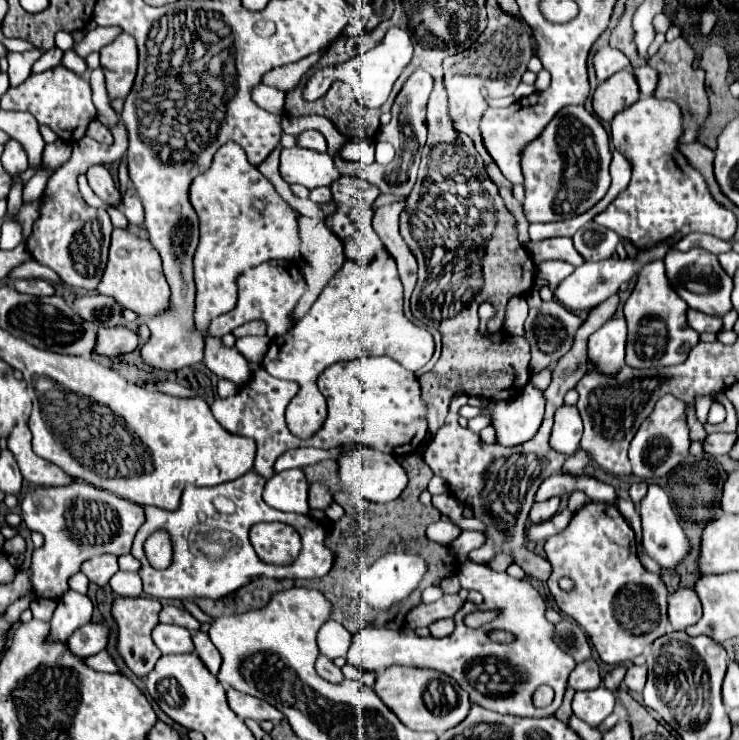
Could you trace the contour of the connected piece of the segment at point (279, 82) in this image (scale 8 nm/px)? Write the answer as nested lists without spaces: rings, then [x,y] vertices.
[[[323,52],[313,54],[313,56],[307,56],[307,58],[303,58],[303,60],[295,62],[295,64],[285,64],[281,68],[273,68],[261,80],[263,80],[263,84],[269,84],[273,88],[279,88],[279,90],[287,92],[287,90],[295,88],[301,82],[301,78],[305,76],[305,72],[321,58],[321,54]]]

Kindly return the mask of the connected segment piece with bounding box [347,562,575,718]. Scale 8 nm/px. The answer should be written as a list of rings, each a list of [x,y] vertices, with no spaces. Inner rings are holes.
[[[473,564],[475,590],[483,594],[485,602],[481,606],[467,602],[461,612],[457,612],[457,632],[453,632],[453,636],[421,638],[406,627],[395,630],[387,626],[370,625],[353,635],[351,648],[347,652],[347,662],[353,664],[359,672],[381,672],[393,664],[433,668],[457,680],[457,684],[461,684],[461,688],[469,692],[471,702],[481,704],[483,708],[515,716],[553,716],[555,710],[561,706],[567,678],[569,672],[575,668],[575,660],[555,644],[555,626],[545,618],[547,606],[543,596],[527,580],[511,578],[507,572],[495,572],[487,564]],[[475,610],[501,610],[501,614],[481,628],[469,628],[465,626],[463,618]],[[495,628],[513,632],[515,640],[511,644],[491,642],[487,632]],[[541,684],[549,684],[555,690],[555,700],[545,710],[537,710],[531,702],[533,692]]]

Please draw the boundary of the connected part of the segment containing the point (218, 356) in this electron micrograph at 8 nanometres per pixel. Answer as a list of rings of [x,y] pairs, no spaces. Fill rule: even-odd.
[[[207,338],[203,362],[219,378],[233,380],[239,386],[251,376],[249,362],[235,348],[225,348],[219,338]]]

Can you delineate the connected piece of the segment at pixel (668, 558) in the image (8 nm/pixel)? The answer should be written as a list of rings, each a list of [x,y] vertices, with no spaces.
[[[649,486],[647,496],[641,502],[641,522],[643,522],[643,548],[645,552],[659,562],[663,568],[673,570],[691,550],[691,542],[687,534],[683,532],[677,514],[673,512],[673,506],[669,502],[669,496],[659,486]]]

